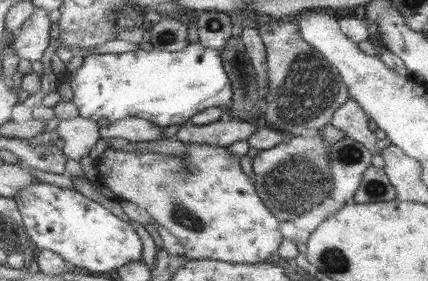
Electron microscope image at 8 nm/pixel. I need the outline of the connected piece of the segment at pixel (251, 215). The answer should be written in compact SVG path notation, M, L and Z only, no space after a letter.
M184 142L184 144L189 148L187 152L174 156L168 156L161 152L150 152L146 150L137 151L135 148L133 148L132 151L117 151L116 149L107 148L96 161L100 183L115 193L119 199L132 202L145 209L158 224L169 231L174 237L178 238L184 246L184 254L191 259L220 260L232 264L260 264L266 259L270 261L270 256L275 255L277 248L281 244L280 232L278 232L278 220L272 216L271 212L268 212L265 204L262 204L262 197L257 191L255 181L252 181L252 179L246 176L244 170L242 170L242 166L240 166L240 157L230 154L227 147L223 146L194 144L190 142Z

